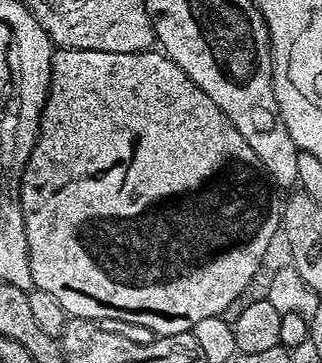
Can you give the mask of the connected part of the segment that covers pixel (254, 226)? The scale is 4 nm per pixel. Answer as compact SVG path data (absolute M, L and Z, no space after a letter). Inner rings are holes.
M153 48L143 52L91 52L90 50L58 49L53 55L51 88L41 113L41 129L38 132L37 143L34 144L33 151L26 157L24 169L19 175L19 181L21 181L19 193L22 228L27 236L29 263L31 264L31 276L33 277L34 287L43 292L51 292L51 296L55 296L55 300L59 300L59 304L63 304L66 315L75 318L104 320L109 324L117 324L113 322L126 322L129 326L142 326L143 329L150 330L150 335L153 336L188 334L192 331L195 324L199 324L199 320L218 317L218 314L223 312L223 308L227 304L231 304L231 300L235 300L235 296L239 296L239 292L243 292L243 288L247 288L248 282L251 281L251 276L255 276L255 272L262 269L264 262L261 261L264 260L265 253L268 252L269 245L273 242L273 237L276 234L278 237L279 231L283 226L282 203L279 201L279 198L277 202L276 196L273 195L275 193L274 187L271 185L265 169L259 164L259 156L255 156L255 152L251 152L250 146L247 145L247 140L243 140L243 136L239 136L239 132L235 129L235 124L231 124L231 120L227 120L227 116L223 116L219 104L215 104L215 100L211 100L211 96L207 96L207 92L203 92L203 88L199 88L199 84L195 84L195 80L191 80L191 76L187 76L187 72L183 72L183 68L179 68L179 64L172 62L164 52L158 52Z

